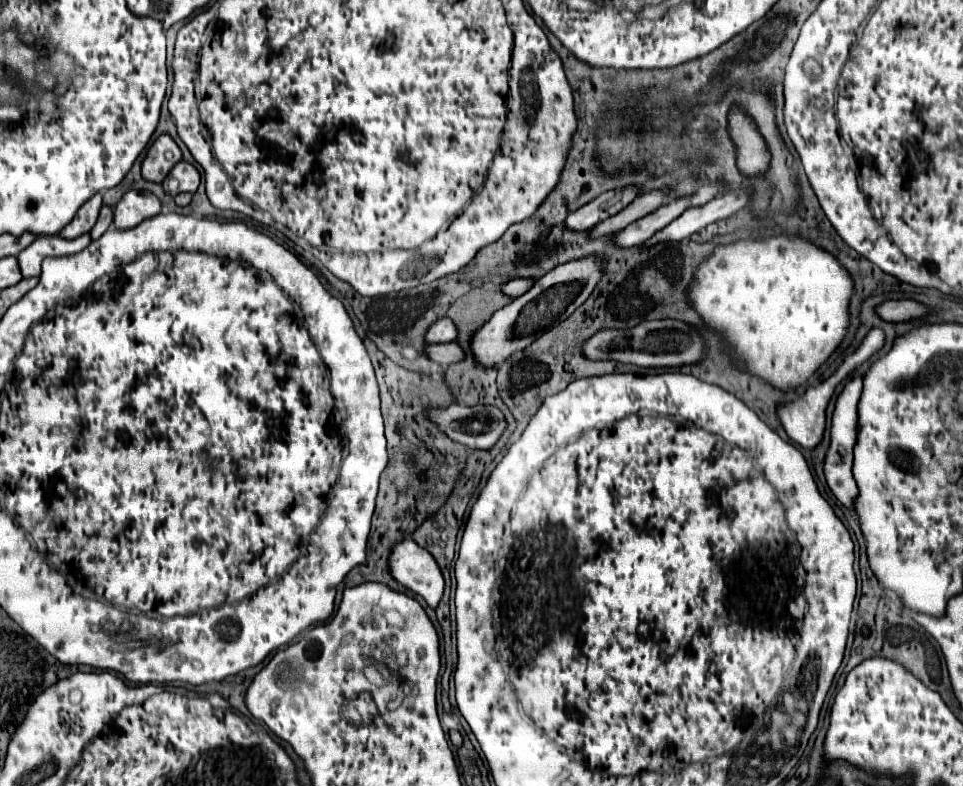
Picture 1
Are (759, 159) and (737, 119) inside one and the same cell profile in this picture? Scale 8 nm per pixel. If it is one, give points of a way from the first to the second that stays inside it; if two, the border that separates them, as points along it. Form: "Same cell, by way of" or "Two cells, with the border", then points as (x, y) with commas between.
Same cell, by way of (747, 139)

